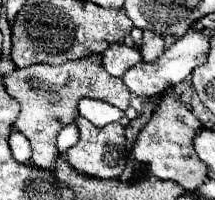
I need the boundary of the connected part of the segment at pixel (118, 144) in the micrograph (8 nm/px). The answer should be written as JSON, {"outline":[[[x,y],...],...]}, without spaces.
{"outline":[[[78,118],[80,126],[80,140],[76,146],[72,146],[68,154],[68,162],[82,174],[90,174],[92,178],[118,178],[124,172],[126,166],[126,138],[124,138],[124,126],[120,122],[112,122],[104,128],[96,128],[86,118]]]}

